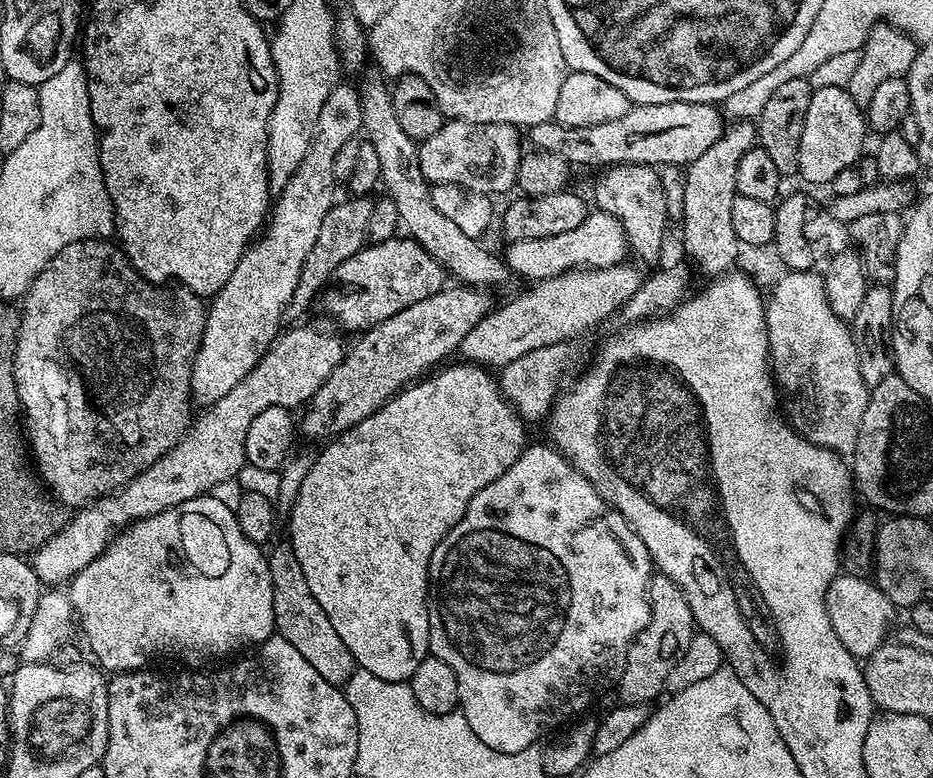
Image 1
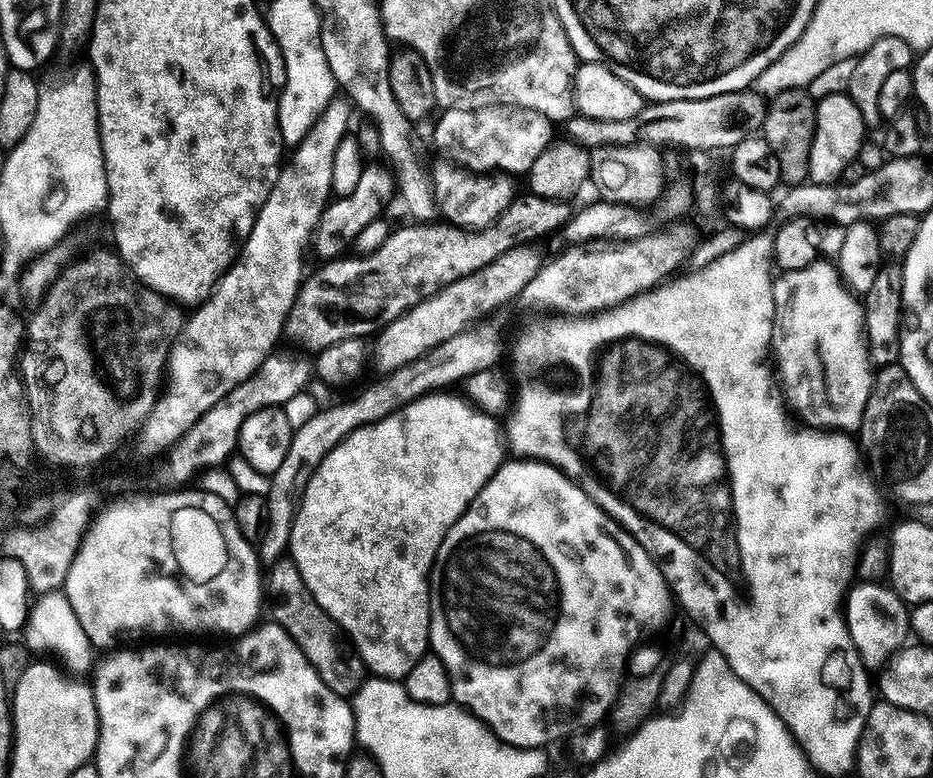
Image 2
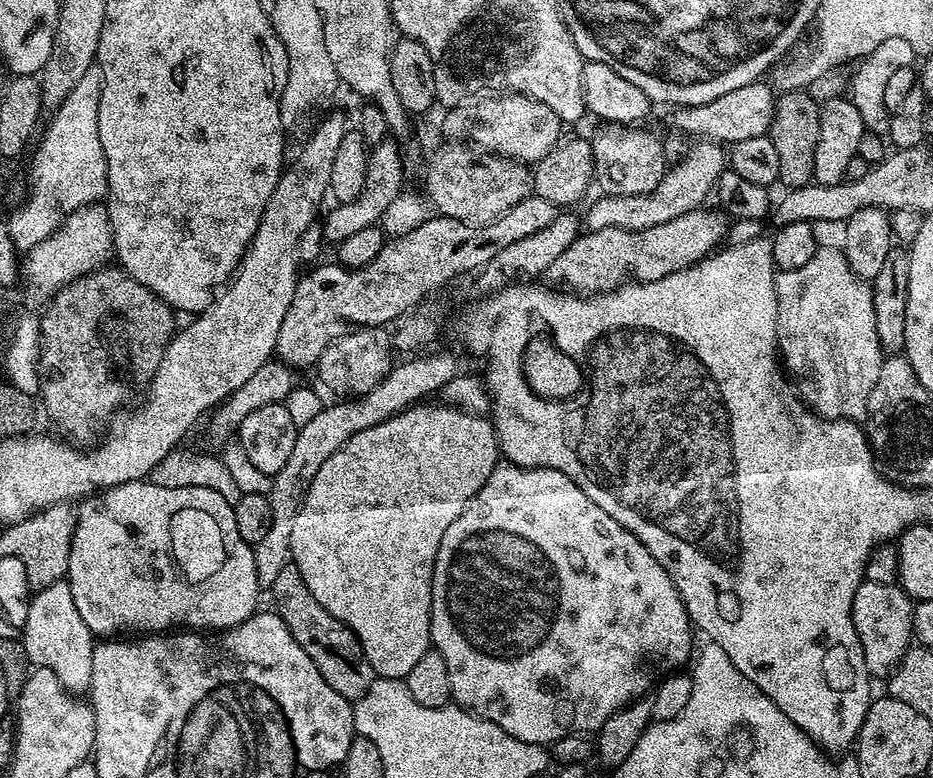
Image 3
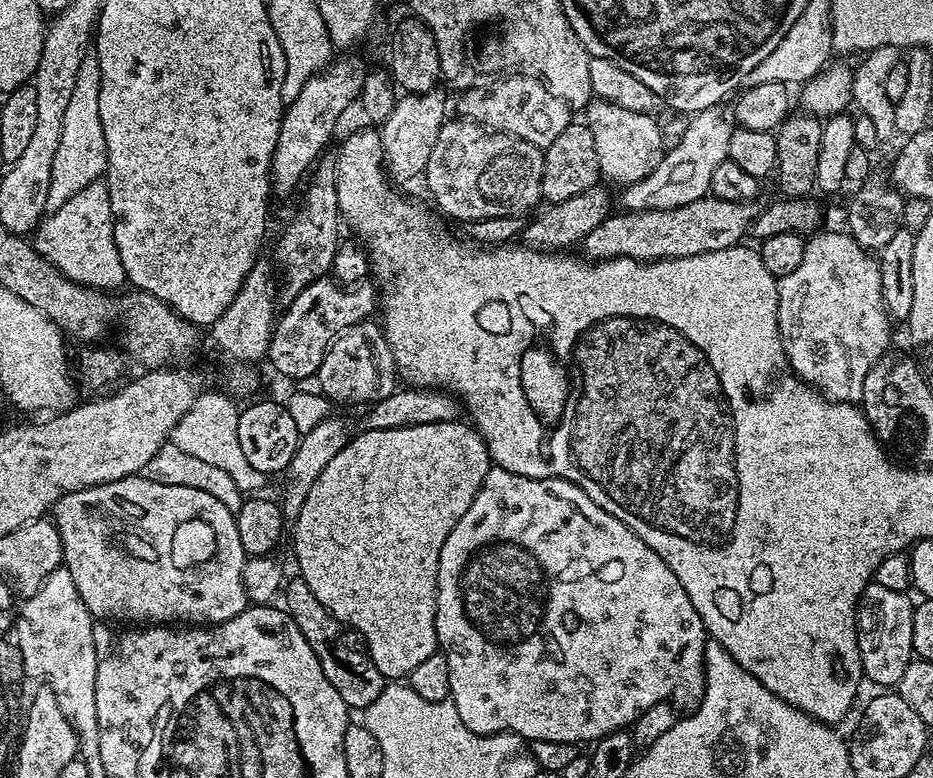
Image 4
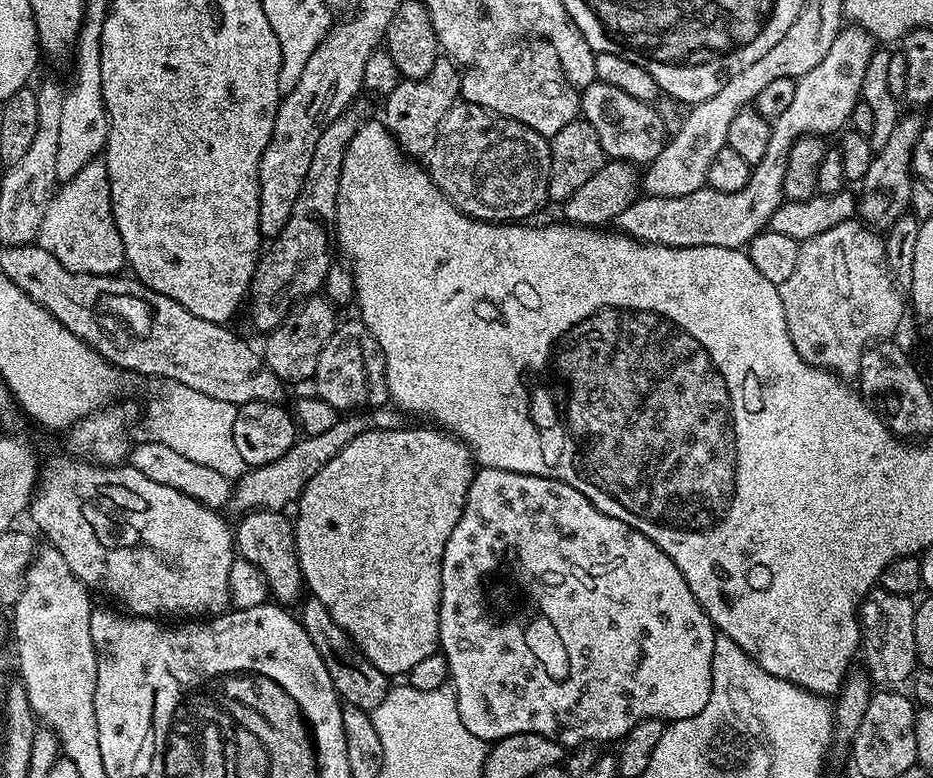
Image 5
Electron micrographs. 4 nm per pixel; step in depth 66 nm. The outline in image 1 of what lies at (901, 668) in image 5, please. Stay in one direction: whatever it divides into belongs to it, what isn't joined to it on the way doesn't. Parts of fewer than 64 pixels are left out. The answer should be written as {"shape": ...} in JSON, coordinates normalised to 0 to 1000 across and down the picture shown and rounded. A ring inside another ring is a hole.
{"shape":[[[908,738],[896,740],[890,748],[885,784],[890,789],[890,805],[894,805],[894,815],[898,815],[898,825],[902,825],[902,830],[907,830],[907,835],[919,846],[930,844],[953,821],[956,796],[962,790],[960,778],[950,769],[950,763],[945,763],[943,754],[934,744]]]}

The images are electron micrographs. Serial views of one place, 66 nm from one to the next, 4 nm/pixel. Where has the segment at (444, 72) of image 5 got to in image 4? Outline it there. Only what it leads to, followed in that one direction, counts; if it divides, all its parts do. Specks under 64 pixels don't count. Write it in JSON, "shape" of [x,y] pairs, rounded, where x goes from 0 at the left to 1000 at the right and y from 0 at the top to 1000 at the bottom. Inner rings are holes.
{"shape":[[[472,116],[433,121],[426,127],[418,149],[405,165],[412,220],[421,238],[429,239],[454,222],[477,153],[476,123]]]}

